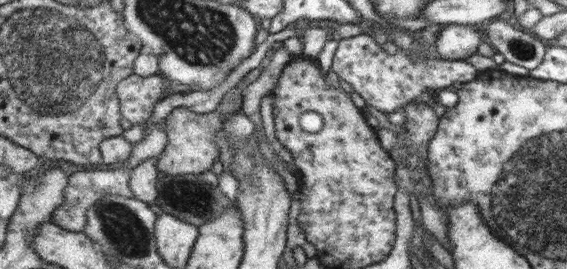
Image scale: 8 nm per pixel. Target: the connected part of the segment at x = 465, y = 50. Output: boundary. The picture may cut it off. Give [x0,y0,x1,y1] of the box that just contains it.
[435,25,483,61]

